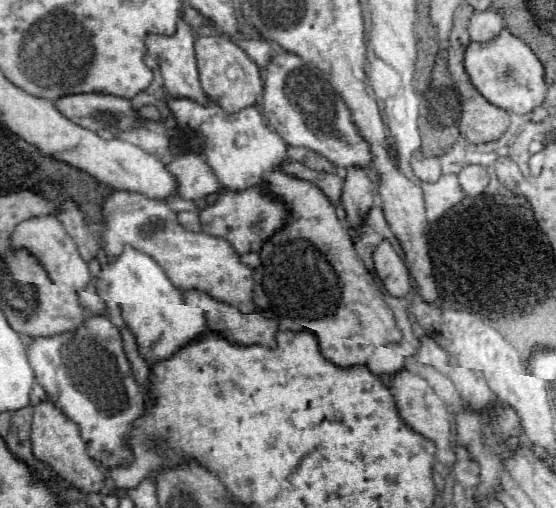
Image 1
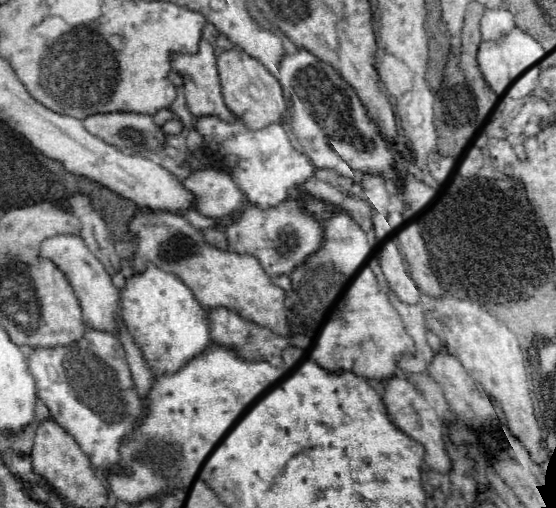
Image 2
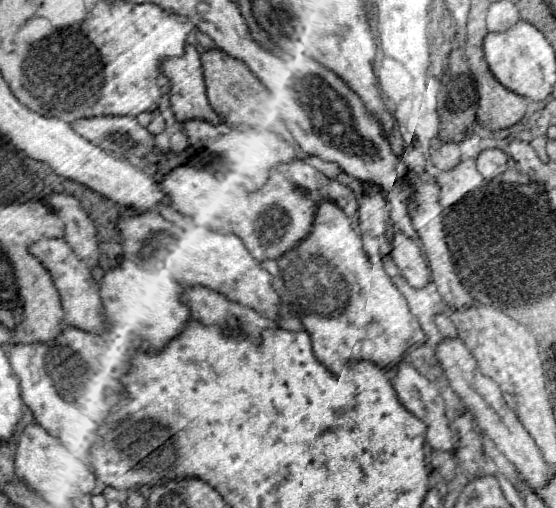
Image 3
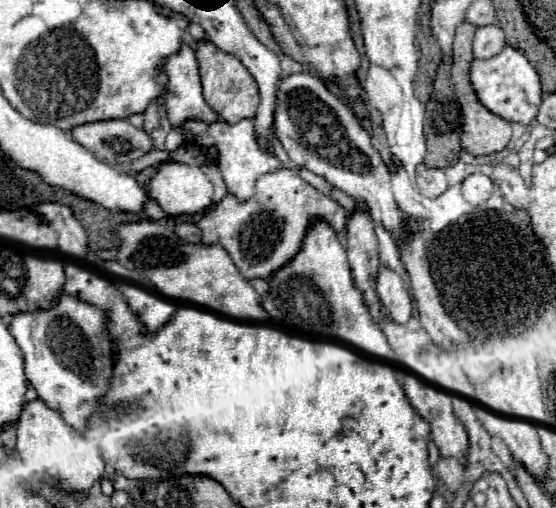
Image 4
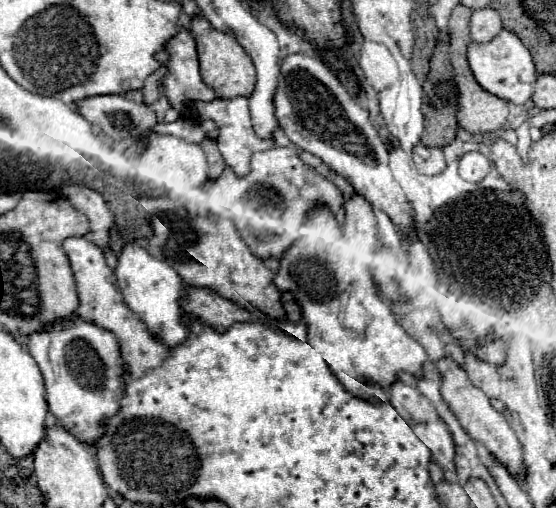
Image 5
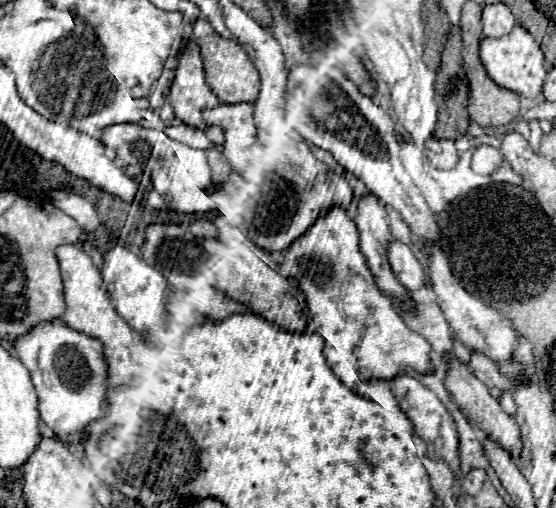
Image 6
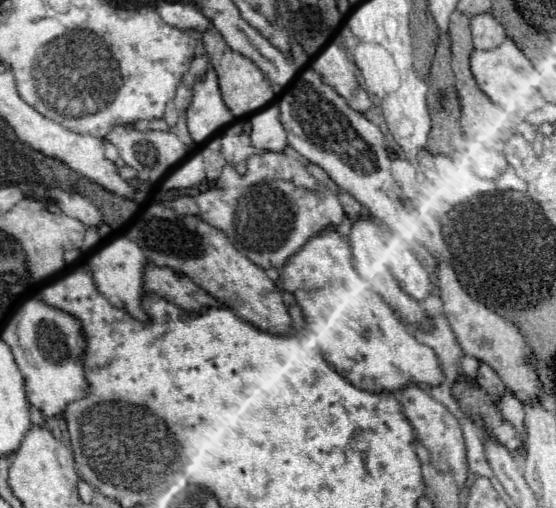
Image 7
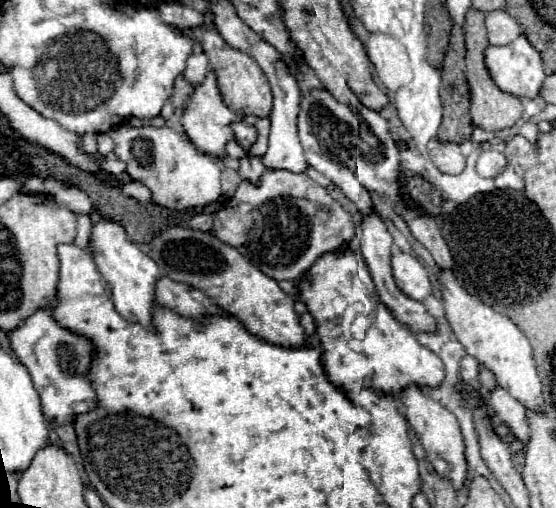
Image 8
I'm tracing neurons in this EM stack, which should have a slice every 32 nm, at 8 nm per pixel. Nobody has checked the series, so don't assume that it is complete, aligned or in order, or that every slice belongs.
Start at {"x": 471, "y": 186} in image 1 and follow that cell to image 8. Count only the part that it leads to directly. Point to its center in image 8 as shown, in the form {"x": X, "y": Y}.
{"x": 491, "y": 164}

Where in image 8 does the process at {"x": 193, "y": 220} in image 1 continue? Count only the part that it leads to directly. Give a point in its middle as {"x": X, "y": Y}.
{"x": 203, "y": 222}

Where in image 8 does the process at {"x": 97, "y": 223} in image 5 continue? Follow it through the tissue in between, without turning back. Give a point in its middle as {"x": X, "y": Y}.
{"x": 70, "y": 197}

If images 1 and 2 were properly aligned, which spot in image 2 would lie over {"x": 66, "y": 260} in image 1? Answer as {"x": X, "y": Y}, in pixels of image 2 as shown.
{"x": 91, "y": 278}

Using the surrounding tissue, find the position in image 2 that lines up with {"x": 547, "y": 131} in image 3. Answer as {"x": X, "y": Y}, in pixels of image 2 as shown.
{"x": 525, "y": 128}

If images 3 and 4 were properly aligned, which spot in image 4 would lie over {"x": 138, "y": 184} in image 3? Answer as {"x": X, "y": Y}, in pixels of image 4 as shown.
{"x": 130, "y": 188}

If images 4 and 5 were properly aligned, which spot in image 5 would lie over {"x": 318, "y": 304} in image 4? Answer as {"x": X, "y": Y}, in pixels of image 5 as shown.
{"x": 327, "y": 276}

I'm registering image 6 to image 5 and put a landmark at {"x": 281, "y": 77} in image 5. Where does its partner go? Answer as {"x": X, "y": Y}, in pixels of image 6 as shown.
{"x": 286, "y": 84}

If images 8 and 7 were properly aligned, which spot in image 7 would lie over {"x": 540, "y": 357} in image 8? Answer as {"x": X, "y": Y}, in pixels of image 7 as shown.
{"x": 543, "y": 360}

